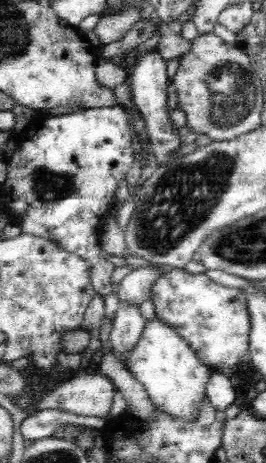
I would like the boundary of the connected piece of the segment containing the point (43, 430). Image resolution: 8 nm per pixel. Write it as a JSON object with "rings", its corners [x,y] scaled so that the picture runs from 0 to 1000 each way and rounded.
{"rings":[[[169,883],[139,892],[113,892],[83,909],[75,933],[83,944],[113,952],[135,952],[173,944],[195,944],[218,922],[237,916],[271,920],[308,920],[308,924],[346,924],[380,931],[395,922],[395,909],[353,901],[289,901],[259,896],[211,883]]]}

